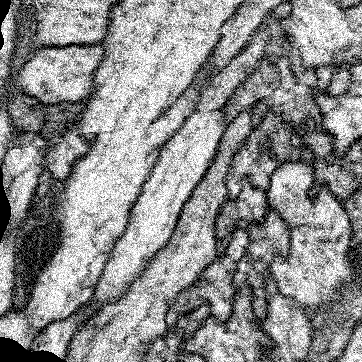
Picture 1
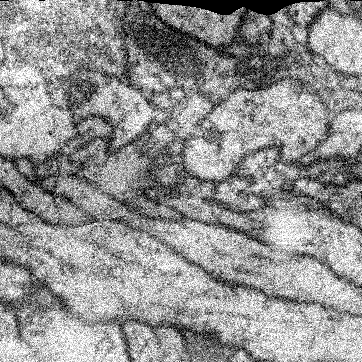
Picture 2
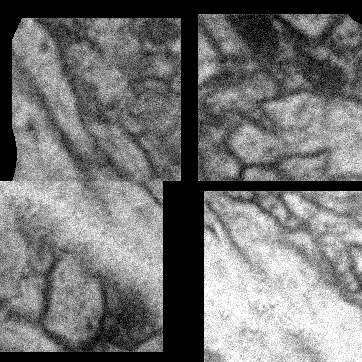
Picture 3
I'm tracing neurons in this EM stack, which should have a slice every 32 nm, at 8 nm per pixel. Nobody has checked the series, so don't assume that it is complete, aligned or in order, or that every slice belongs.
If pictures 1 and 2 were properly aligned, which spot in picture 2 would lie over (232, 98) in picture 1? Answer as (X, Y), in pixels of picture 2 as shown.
(119, 201)

